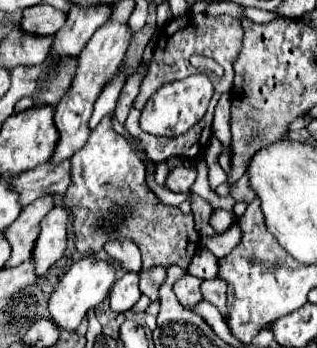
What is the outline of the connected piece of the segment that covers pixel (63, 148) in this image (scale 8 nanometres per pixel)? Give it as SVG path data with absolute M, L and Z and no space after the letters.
M109 21L93 33L89 43L85 45L85 51L81 51L79 65L77 65L75 77L71 81L71 87L65 91L61 101L55 105L53 121L55 121L55 127L59 131L59 141L57 141L55 153L51 157L51 163L61 163L65 159L71 159L75 155L75 151L79 151L87 143L89 133L91 133L89 131L89 119L93 113L93 105L95 105L97 97L101 95L101 91L105 89L107 81L117 73L117 69L125 57L125 51L129 47L129 41L131 41L129 25Z

